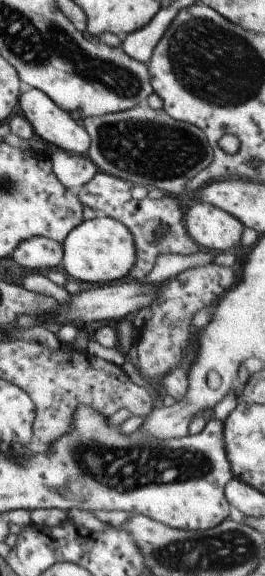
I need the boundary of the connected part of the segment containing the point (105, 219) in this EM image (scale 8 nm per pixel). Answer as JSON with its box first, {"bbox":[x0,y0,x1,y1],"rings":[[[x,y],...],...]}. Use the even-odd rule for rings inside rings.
{"bbox":[61,215,135,285],"rings":[[[98,215],[95,219],[83,220],[62,243],[64,258],[61,267],[68,277],[83,283],[103,285],[109,281],[119,281],[130,275],[135,265],[135,241],[133,233],[121,221],[109,216]]]}

